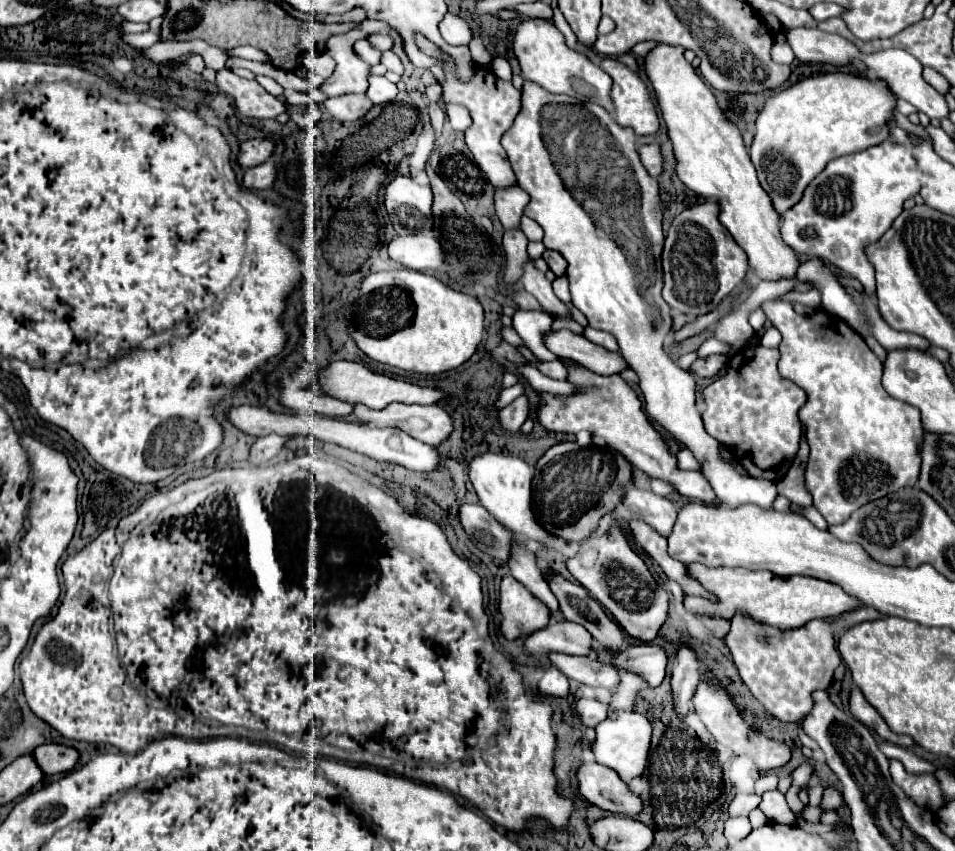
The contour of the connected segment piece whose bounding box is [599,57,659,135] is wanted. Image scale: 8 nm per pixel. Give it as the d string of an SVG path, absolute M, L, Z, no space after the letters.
M601 57L599 67L613 79L611 101L615 107L615 121L619 125L629 125L635 135L657 133L659 117L641 77L613 57Z

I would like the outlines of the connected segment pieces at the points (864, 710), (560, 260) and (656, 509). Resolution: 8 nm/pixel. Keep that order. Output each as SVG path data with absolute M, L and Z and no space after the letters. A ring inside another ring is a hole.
M855 687L851 691L851 697L849 697L849 711L853 713L853 717L857 717L861 723L865 723L869 729L873 729L881 739L893 743L893 745L901 745L901 747L911 747L913 745L913 739L911 737L901 737L897 733L893 733L889 729L889 725L883 721L883 717L877 713L877 709L873 709L863 693Z
M547 249L547 251L543 253L543 259L547 261L549 269L551 269L557 277L561 277L561 275L565 275L565 273L567 273L567 261L565 261L565 257L563 257L559 251Z
M631 485L625 493L623 505L629 509L631 517L651 523L657 529L657 533L661 533L663 537L671 535L677 519L677 509L669 499L649 491L639 491Z

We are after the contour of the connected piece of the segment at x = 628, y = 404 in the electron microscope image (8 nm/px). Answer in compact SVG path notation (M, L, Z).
M559 359L567 369L567 381L575 387L571 395L555 395L555 393L539 393L539 403L535 407L537 421L549 431L563 431L577 435L579 431L587 431L593 437L601 437L609 447L617 447L633 467L649 475L651 479L667 481L675 487L675 491L691 501L699 501L705 505L715 505L717 497L705 477L699 471L683 471L677 465L675 453L663 441L661 433L649 423L641 401L635 389L623 381L619 375L597 375L589 373L589 369L573 363L571 359Z

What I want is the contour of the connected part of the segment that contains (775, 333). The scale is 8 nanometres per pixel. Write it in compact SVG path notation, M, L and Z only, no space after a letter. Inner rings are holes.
M770 326L764 330L760 338L760 344L768 348L778 347L781 340L782 336L778 329L774 326Z

